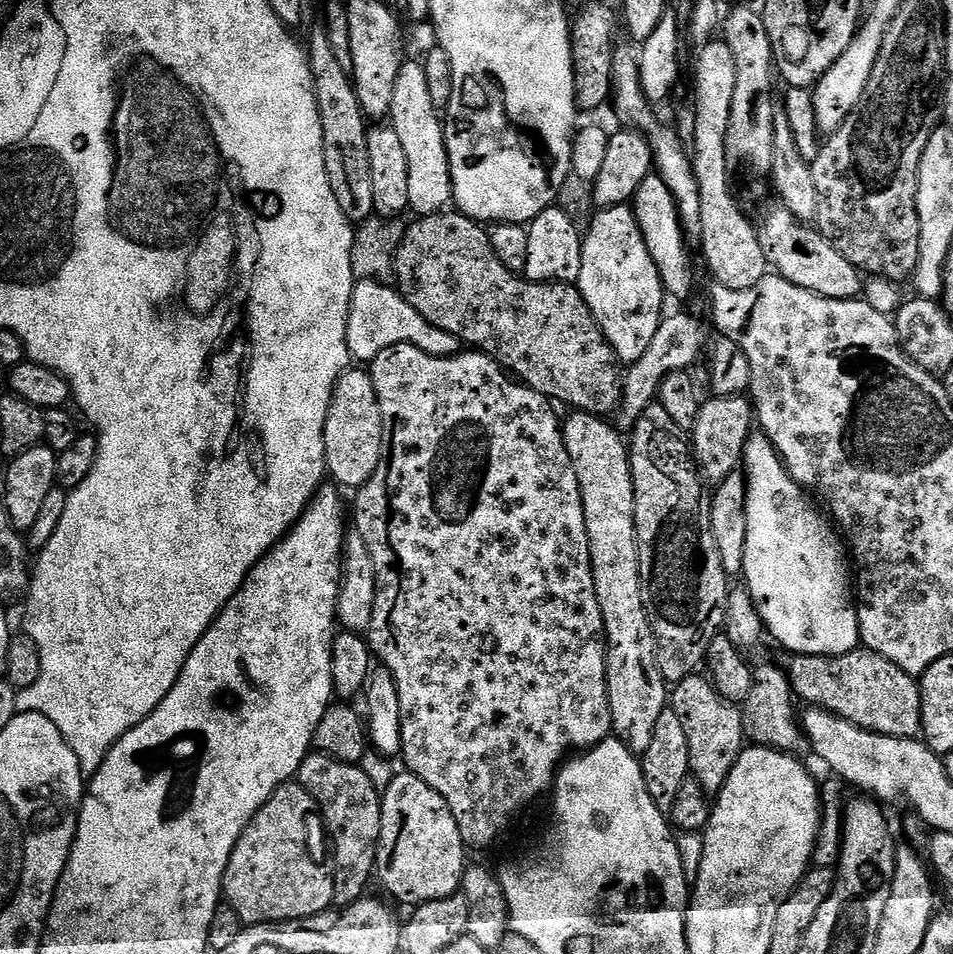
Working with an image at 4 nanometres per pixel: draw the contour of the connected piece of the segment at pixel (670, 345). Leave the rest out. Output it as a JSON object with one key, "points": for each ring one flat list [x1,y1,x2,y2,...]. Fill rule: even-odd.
{"points":[[676,312,673,316,665,315,660,321,650,346,646,346,646,354,638,358,638,362,627,365,622,376,620,390,620,407,614,413,614,424,617,429,630,430,638,422,638,418,657,399,660,384,674,370,691,369,691,364,701,356,704,348,704,328,692,316,684,312]]}

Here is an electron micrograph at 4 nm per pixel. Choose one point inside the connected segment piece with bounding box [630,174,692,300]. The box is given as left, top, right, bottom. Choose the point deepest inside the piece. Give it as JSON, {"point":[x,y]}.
{"point":[654,206]}

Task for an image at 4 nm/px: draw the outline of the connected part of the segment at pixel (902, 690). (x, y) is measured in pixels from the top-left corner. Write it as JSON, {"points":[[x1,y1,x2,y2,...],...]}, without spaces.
{"points":[[859,647,841,656,798,656,787,657,786,671,788,682,792,687,793,697,797,701,805,700,805,705,833,712,838,718,846,718,846,722,854,722,862,730,877,732,883,736,902,736,912,738,920,731,920,686,917,677,906,674,906,670,898,670,894,662,882,658,882,654,874,654,866,647]]}

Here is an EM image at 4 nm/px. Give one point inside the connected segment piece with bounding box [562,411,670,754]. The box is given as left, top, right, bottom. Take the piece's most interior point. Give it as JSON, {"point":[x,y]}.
{"point":[637,694]}

